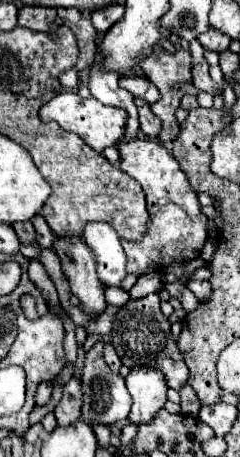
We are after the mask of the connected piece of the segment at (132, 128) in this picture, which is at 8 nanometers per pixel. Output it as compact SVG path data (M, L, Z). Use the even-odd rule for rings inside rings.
M97 32L97 52L95 52L95 62L91 68L91 76L89 76L89 90L91 94L103 102L103 104L111 104L111 106L119 106L123 110L127 110L129 118L127 118L127 128L125 128L125 138L121 142L129 142L135 138L137 130L139 130L139 120L137 120L137 106L133 104L133 96L127 90L119 88L119 74L111 74L109 70L99 70L99 42L103 40L105 34Z

